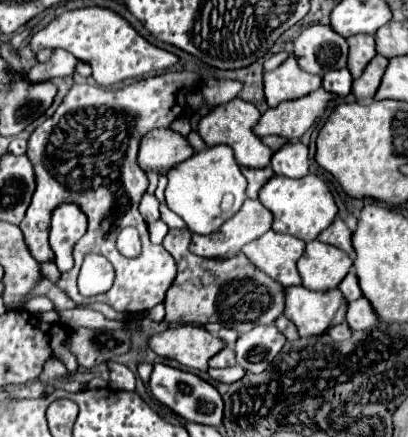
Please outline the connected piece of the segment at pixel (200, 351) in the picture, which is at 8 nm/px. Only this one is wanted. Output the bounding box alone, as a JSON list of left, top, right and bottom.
[149,324,225,370]

